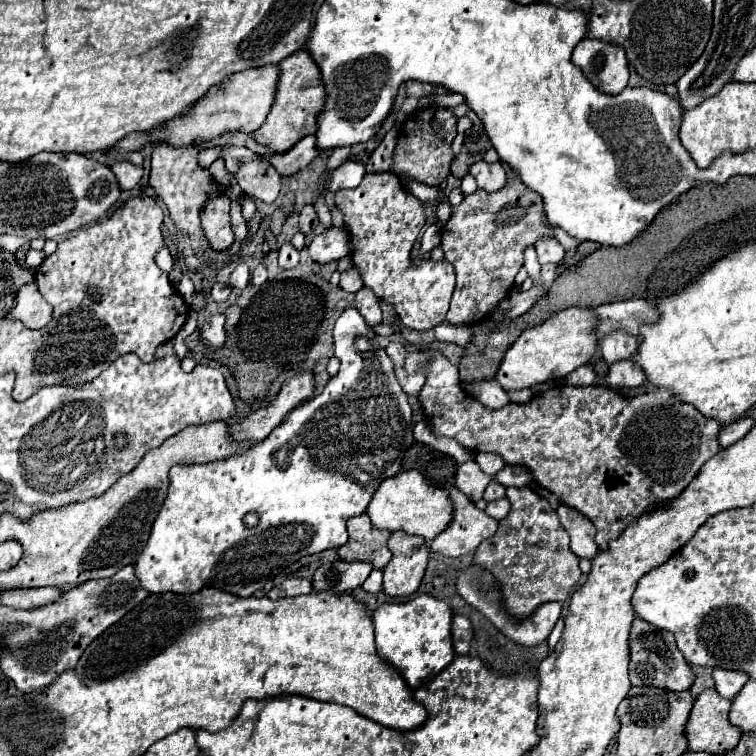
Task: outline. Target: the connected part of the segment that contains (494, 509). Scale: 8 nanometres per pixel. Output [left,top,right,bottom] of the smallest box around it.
[486,499,510,519]

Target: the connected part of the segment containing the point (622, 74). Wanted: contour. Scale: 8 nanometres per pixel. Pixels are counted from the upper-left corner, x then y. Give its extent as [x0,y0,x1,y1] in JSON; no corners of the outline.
[572,37,628,95]

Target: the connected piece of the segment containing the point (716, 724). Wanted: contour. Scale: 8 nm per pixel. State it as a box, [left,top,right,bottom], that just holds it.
[686,689,740,755]

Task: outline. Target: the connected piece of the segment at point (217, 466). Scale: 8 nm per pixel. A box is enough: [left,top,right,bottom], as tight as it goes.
[134,307,414,597]

